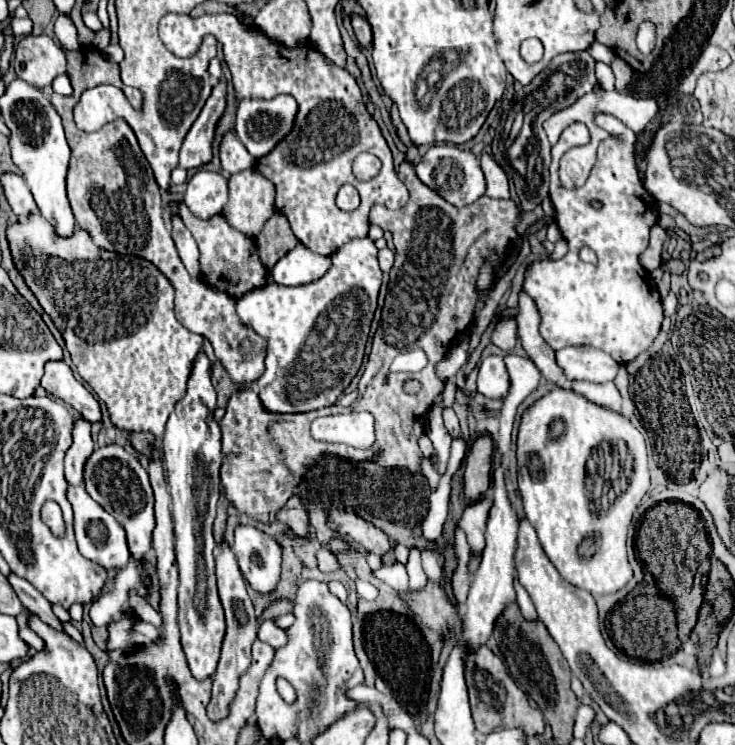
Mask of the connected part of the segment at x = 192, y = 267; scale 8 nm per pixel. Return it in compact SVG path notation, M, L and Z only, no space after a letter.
M172 217L172 239L176 243L178 255L182 259L182 263L186 265L188 273L192 279L200 281L200 269L198 269L198 245L192 237L192 233L184 227L180 217Z

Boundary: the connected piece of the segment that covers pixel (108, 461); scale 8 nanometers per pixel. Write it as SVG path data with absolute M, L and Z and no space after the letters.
M118 443L96 447L84 467L84 487L86 493L124 527L130 553L136 559L146 557L154 529L154 495L148 471L140 465L140 461Z

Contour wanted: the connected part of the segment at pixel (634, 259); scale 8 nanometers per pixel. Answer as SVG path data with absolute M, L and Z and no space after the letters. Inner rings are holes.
M596 115L594 123L602 129L606 129L612 137L608 141L602 141L598 147L598 159L592 167L590 179L584 183L584 189L564 189L558 179L558 161L560 157L576 145L586 145L590 143L590 133L584 123L572 123L568 125L560 141L552 147L552 165L550 165L550 199L556 207L556 223L558 225L568 225L564 227L564 239L568 241L570 249L562 259L556 261L534 261L526 269L522 291L526 291L540 313L540 333L544 341L554 349L564 349L568 345L592 345L596 349L602 349L610 353L620 365L632 361L638 357L642 351L650 347L654 337L660 331L662 325L662 307L660 307L660 295L656 290L654 281L648 277L648 271L638 263L638 255L648 247L648 231L658 219L656 211L656 201L648 195L648 191L642 187L642 181L638 177L638 167L634 159L634 141L636 135L630 131L622 121L618 121L612 115ZM582 247L590 247L598 263L584 263L578 255Z

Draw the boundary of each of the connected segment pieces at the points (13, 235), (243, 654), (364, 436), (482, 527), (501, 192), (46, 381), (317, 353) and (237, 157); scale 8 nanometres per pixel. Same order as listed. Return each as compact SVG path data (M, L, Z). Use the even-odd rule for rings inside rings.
M32 211L30 215L26 215L26 219L20 217L16 223L8 225L6 227L6 239L8 239L8 245L10 245L10 255L12 255L14 267L22 275L24 283L28 285L28 289L36 295L36 299L42 305L42 309L50 315L50 319L54 321L56 329L62 333L62 337L66 341L66 349L70 351L70 357L72 357L80 377L104 401L112 425L122 429L122 431L126 431L126 433L152 433L154 441L160 441L162 433L164 433L166 419L168 419L170 411L174 409L174 405L184 397L186 383L190 379L190 371L192 371L194 359L196 359L198 351L202 351L202 345L204 345L204 337L200 337L196 333L190 333L186 327L182 327L178 321L174 321L174 287L166 279L166 275L162 275L162 271L158 271L150 261L146 261L142 257L118 255L118 253L110 253L106 249L100 249L98 245L94 245L90 235L86 235L86 231L82 231L80 227L76 227L74 235L70 235L66 239L62 239L60 235L54 235L54 227L50 227L50 223L46 223L46 219L42 219L40 211Z
M222 543L220 551L216 553L216 577L218 577L218 595L220 595L220 601L222 601L222 607L224 607L224 617L226 617L226 635L224 635L224 641L222 641L218 669L214 673L212 699L208 703L208 715L214 721L222 721L228 715L230 703L234 701L234 695L238 691L238 679L248 671L248 667L252 663L250 647L256 641L258 619L254 615L252 601L246 593L246 585L244 585L240 569L238 569L236 557L226 543Z
M368 411L318 417L312 423L312 437L322 441L342 441L356 449L374 445L374 417Z
M488 491L476 503L468 505L460 519L460 527L468 537L472 553L480 553L484 549L484 531L486 531L486 519L490 515L490 507L492 507L492 495Z
M488 153L480 157L480 163L482 163L484 177L486 177L486 195L508 199L510 193L508 193L508 179L506 179L504 169Z
M50 361L44 367L44 377L40 383L50 395L62 399L64 403L72 405L84 419L90 423L100 421L100 405L98 401L88 393L84 385L80 385L72 369L64 361Z
M352 239L332 255L332 267L322 279L300 287L282 287L272 283L240 297L236 305L240 323L266 339L266 371L258 379L258 395L268 411L298 413L332 405L358 373L382 283L376 253L378 249L372 239Z
M234 131L224 133L218 155L220 155L222 171L228 173L228 175L238 173L238 171L244 171L244 169L250 169L250 167L254 165L254 157L252 157L252 155L246 151L246 147L236 139Z

